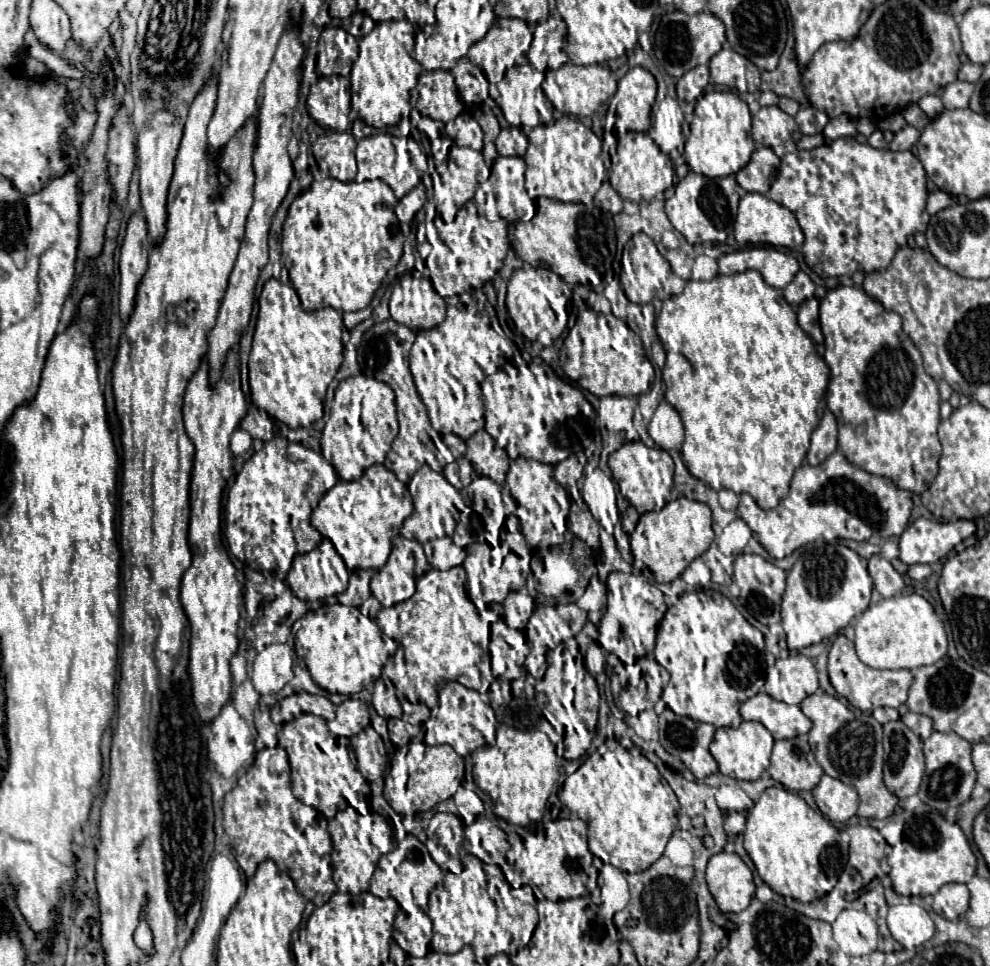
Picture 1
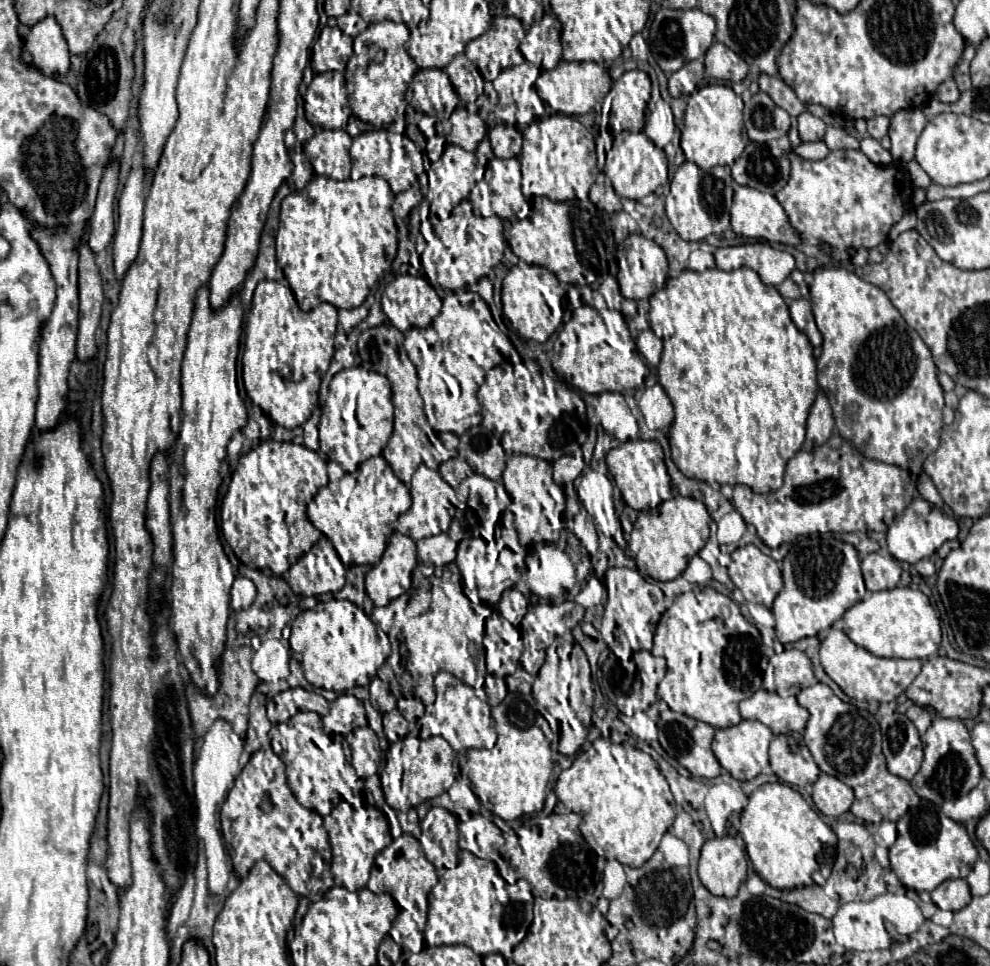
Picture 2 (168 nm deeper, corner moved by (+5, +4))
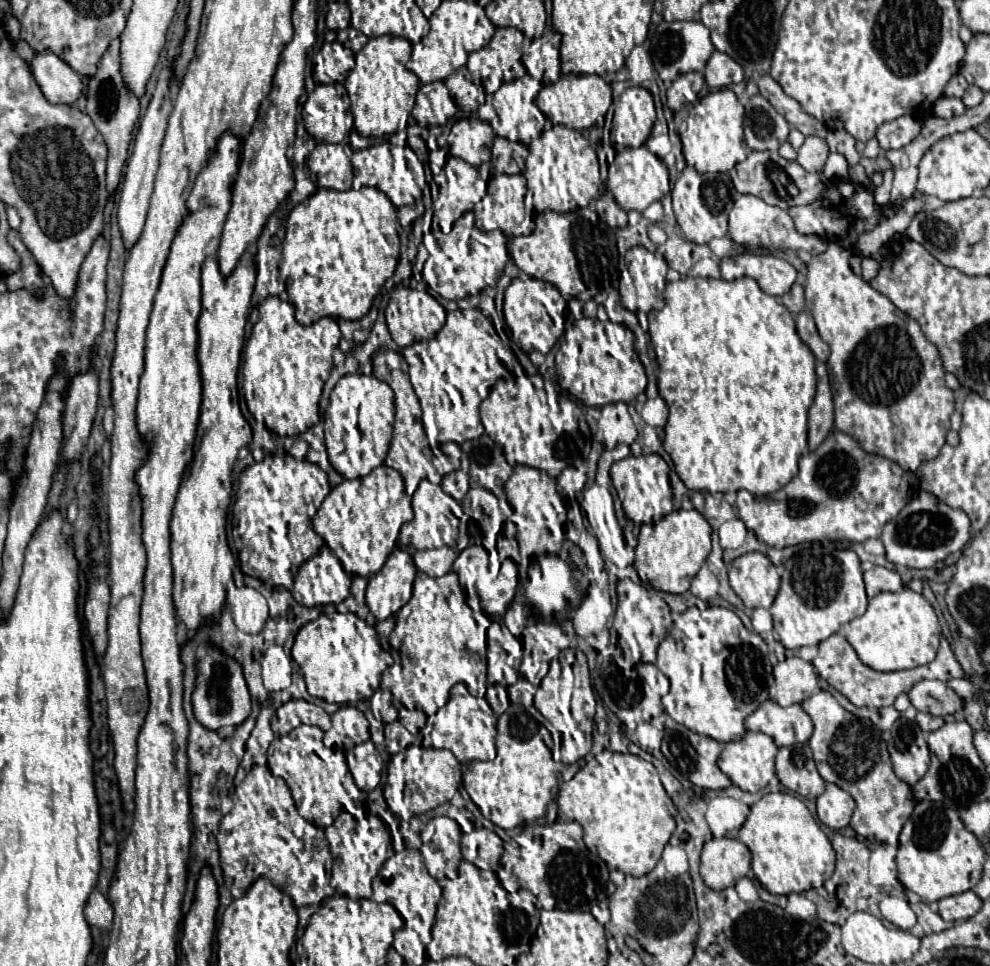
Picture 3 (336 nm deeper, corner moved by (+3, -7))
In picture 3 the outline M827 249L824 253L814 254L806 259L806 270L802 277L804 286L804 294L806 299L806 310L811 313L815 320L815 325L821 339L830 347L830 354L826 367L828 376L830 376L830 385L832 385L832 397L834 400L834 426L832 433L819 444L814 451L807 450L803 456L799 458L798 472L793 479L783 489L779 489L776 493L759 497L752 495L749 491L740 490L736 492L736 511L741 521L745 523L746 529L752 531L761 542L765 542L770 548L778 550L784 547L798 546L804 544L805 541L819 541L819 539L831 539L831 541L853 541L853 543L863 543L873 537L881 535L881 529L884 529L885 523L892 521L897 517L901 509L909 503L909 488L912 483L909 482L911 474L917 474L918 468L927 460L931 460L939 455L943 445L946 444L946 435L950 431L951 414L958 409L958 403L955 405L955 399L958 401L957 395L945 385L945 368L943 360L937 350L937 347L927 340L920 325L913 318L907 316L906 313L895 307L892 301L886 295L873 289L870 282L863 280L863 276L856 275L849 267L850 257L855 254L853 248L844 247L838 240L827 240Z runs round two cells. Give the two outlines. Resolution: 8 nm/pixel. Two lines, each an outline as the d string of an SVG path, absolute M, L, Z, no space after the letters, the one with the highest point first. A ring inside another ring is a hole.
M827 240L827 249L824 253L814 254L806 259L806 270L802 277L802 283L804 286L804 294L806 299L806 310L811 313L815 320L815 325L818 329L818 333L821 339L827 343L830 347L830 354L828 361L826 361L826 367L828 370L828 376L830 376L830 385L832 385L832 397L834 400L834 426L843 433L851 435L861 448L865 449L867 453L873 455L879 455L880 457L886 457L890 461L895 461L897 465L901 466L904 471L911 474L917 474L918 468L927 460L931 460L939 455L943 445L946 444L946 435L950 431L950 417L951 414L958 409L958 403L955 405L955 399L958 401L957 395L954 391L951 391L947 385L945 385L945 368L943 367L943 360L937 350L937 347L927 340L920 325L913 318L907 316L906 313L895 307L892 301L886 295L879 292L879 290L873 289L870 282L863 280L863 276L856 275L849 267L850 257L855 254L853 248L844 247L838 240Z
M834 428L817 449L804 452L799 458L797 475L783 489L763 497L752 495L746 490L736 492L736 511L746 529L770 548L780 550L819 539L863 543L879 537L885 523L895 519L909 503L909 488L912 486L909 477L912 477L911 473L904 471L895 461L867 453L851 435Z

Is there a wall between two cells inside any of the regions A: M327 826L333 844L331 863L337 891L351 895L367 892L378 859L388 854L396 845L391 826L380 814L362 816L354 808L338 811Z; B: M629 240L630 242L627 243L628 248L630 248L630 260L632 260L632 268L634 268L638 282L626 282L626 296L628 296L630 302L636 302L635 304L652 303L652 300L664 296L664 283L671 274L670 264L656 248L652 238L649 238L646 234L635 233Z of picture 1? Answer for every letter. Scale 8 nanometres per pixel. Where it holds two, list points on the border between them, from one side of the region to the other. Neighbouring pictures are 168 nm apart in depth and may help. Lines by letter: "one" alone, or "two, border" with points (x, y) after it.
A: one
B: one

